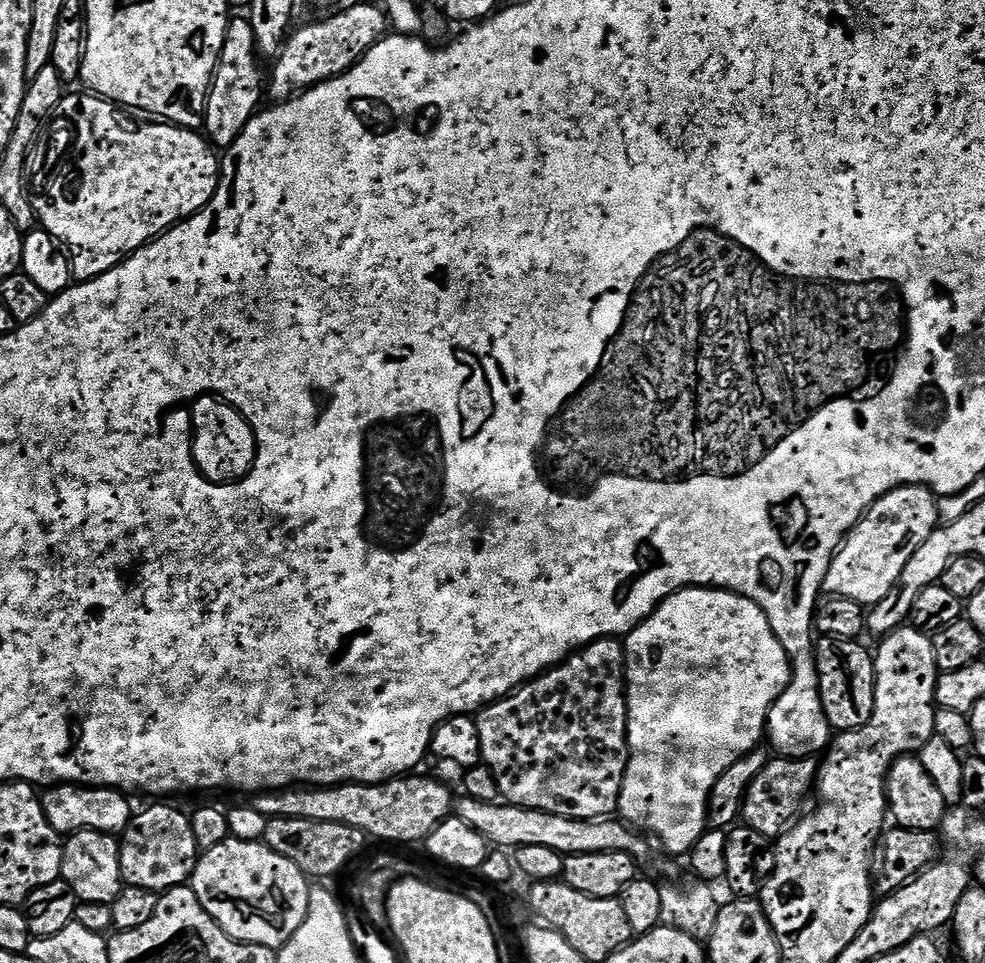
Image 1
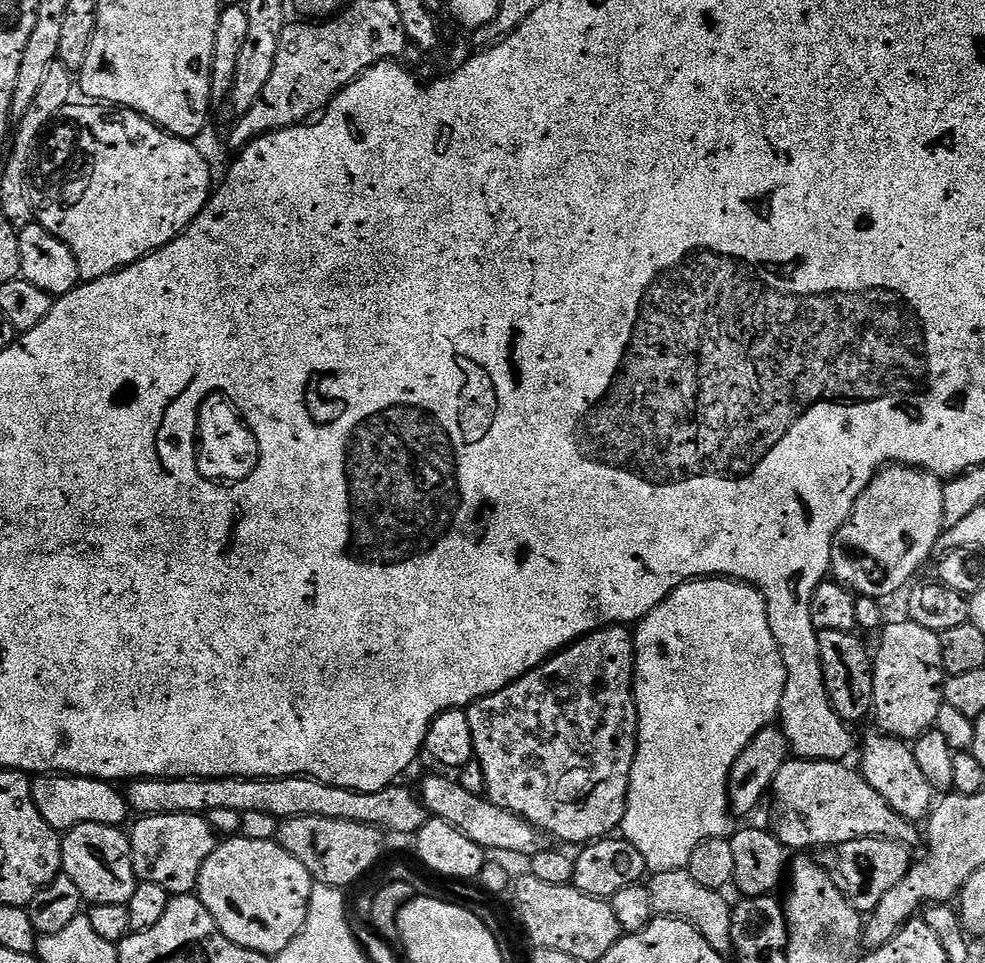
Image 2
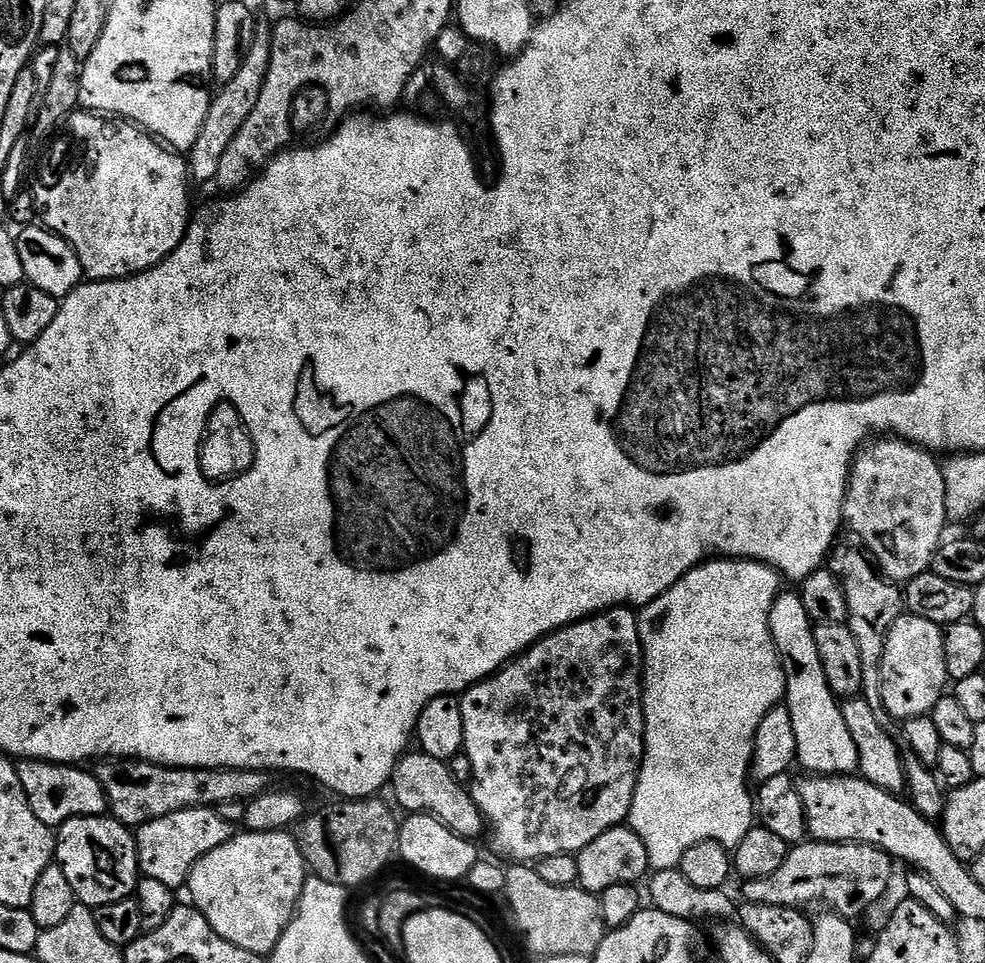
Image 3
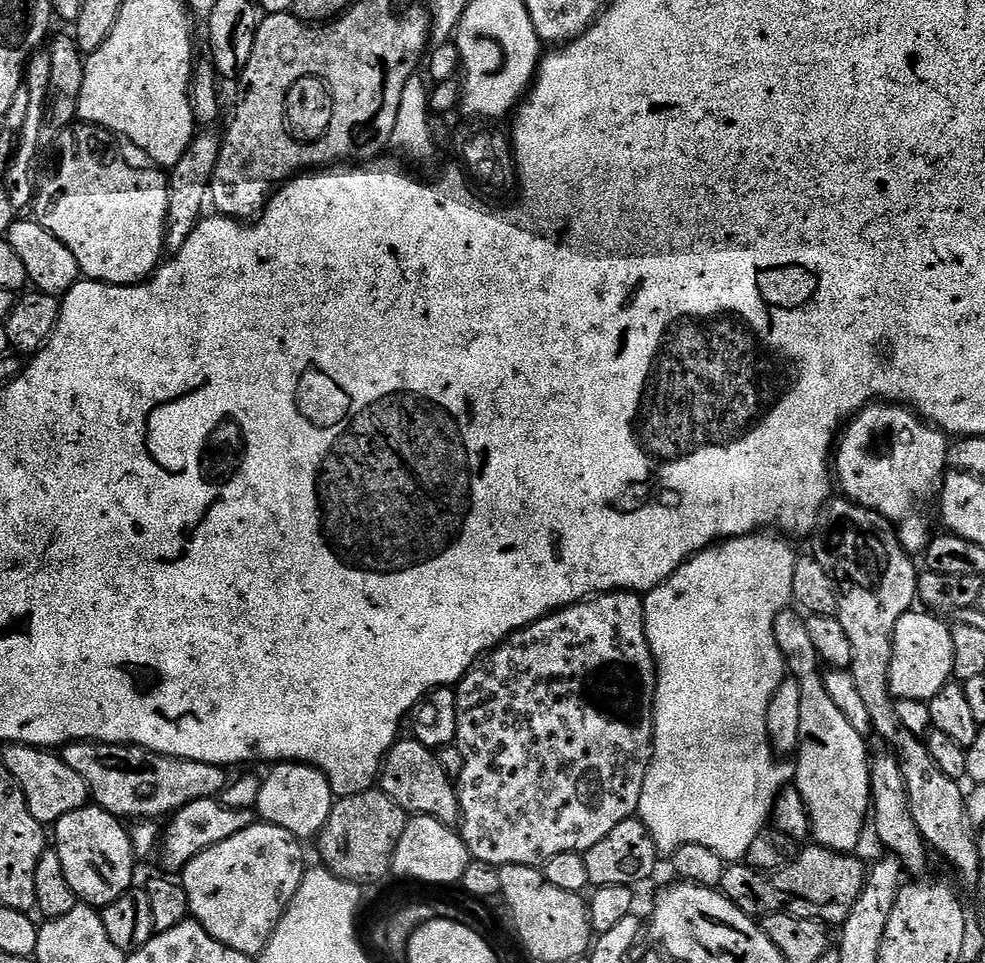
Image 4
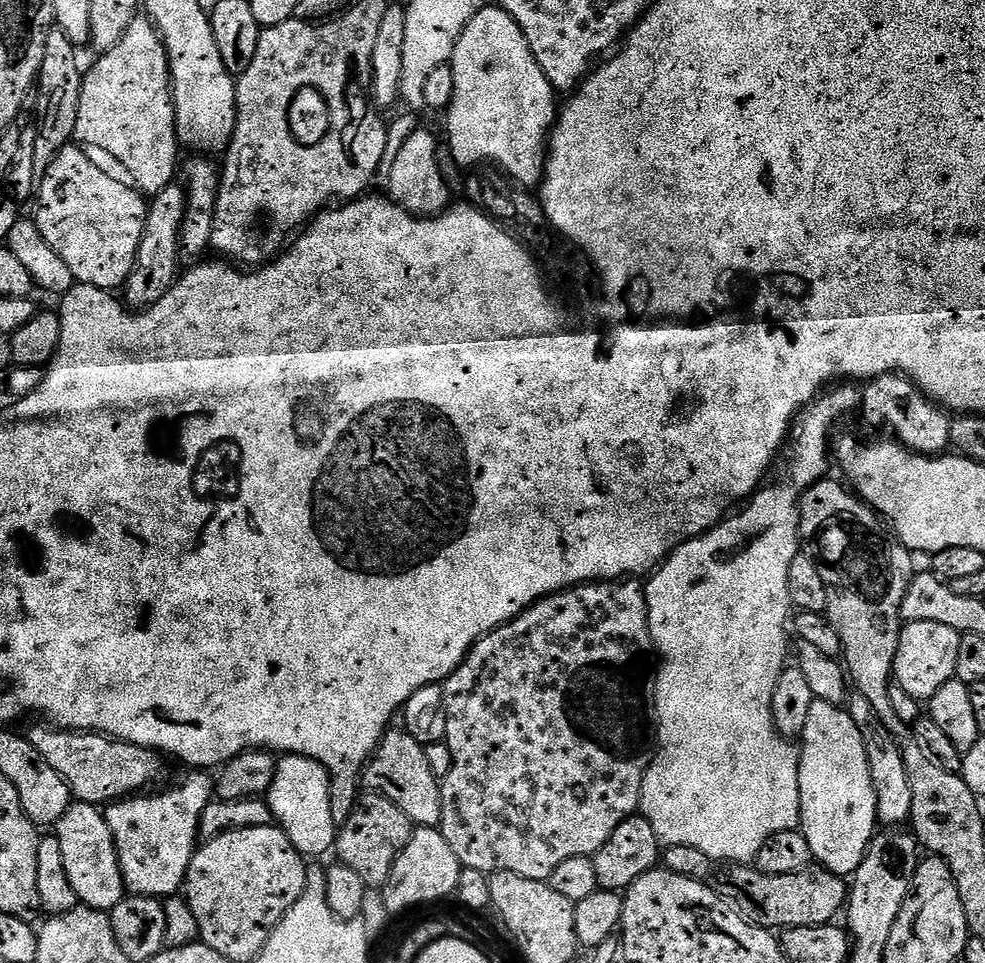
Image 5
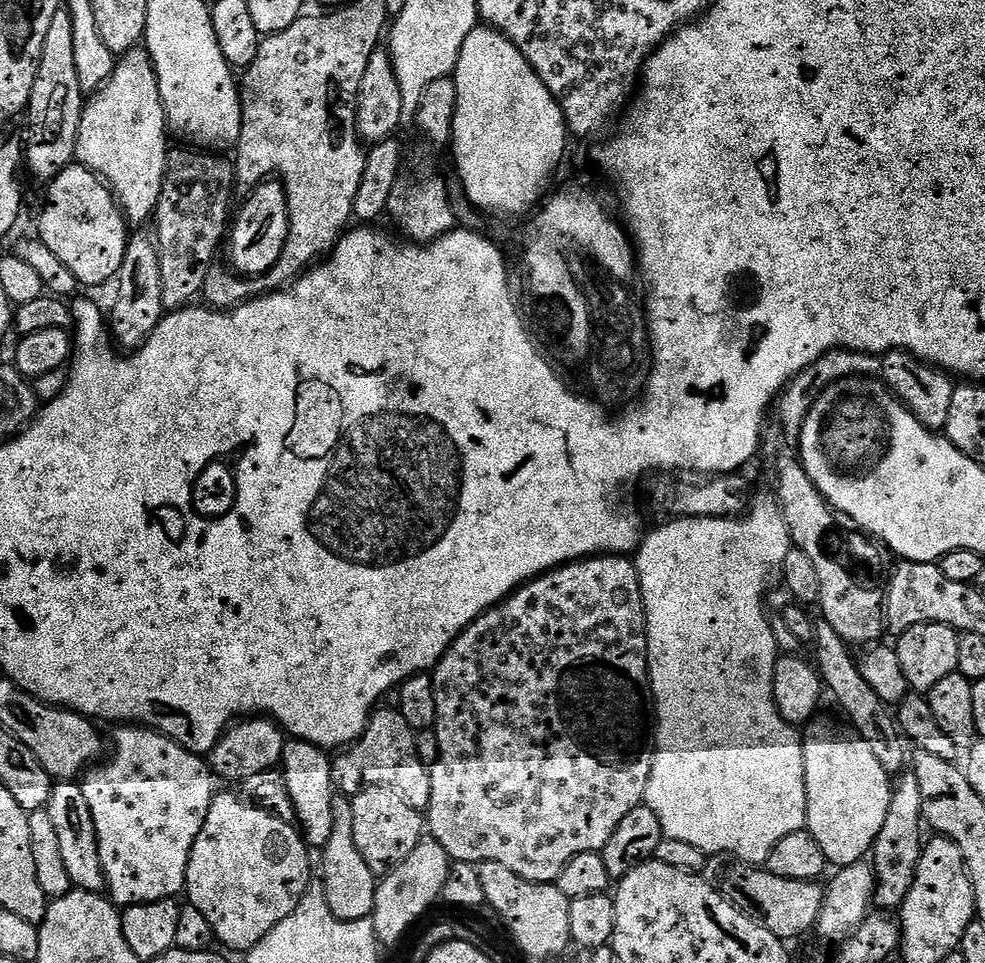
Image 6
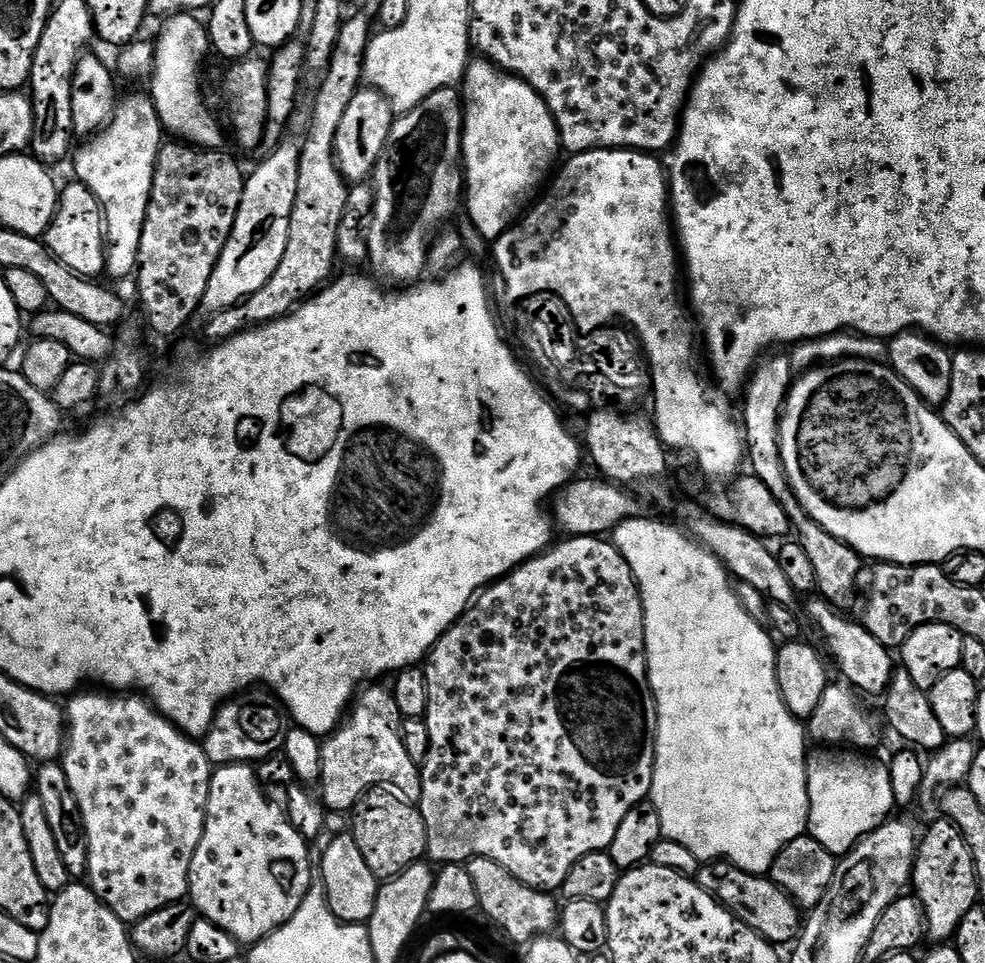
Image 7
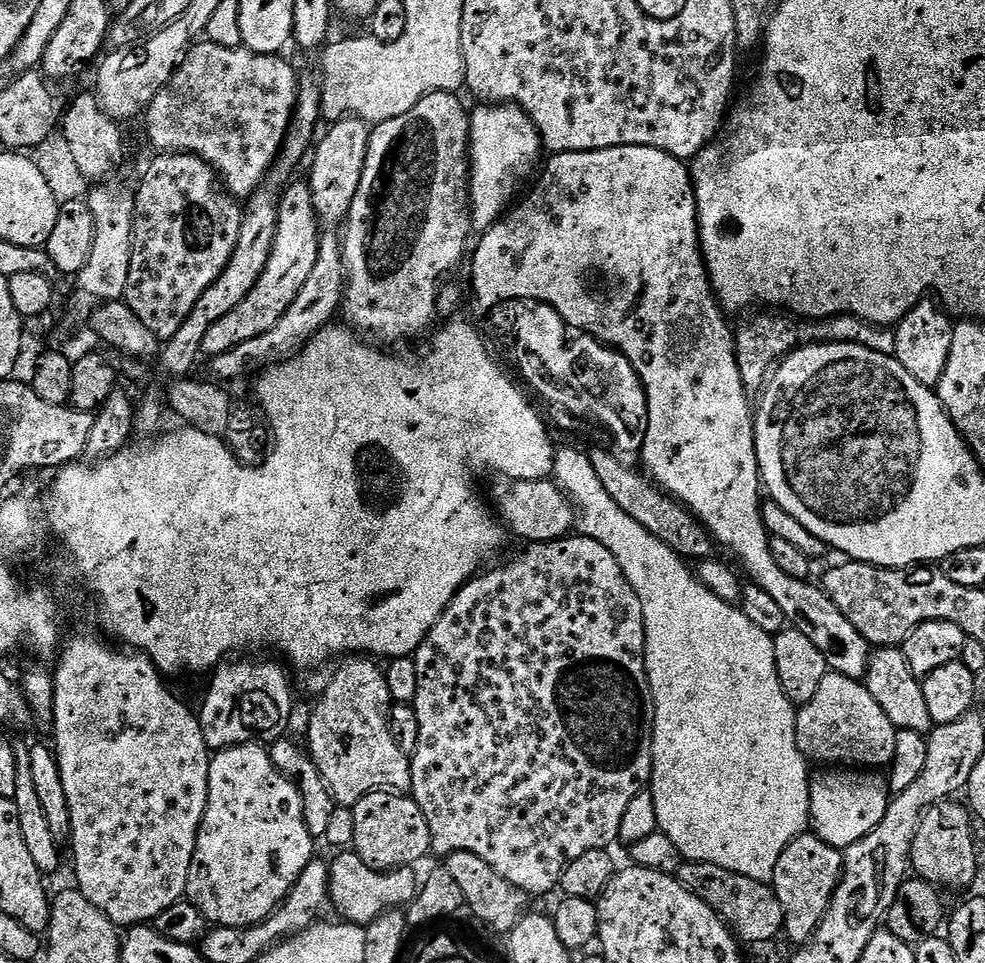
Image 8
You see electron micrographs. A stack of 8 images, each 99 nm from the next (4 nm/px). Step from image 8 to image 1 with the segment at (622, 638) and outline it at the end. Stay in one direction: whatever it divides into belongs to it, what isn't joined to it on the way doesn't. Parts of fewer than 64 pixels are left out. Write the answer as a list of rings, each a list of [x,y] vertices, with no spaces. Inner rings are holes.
[[[619,639],[596,640],[579,652],[572,653],[567,660],[563,660],[556,667],[541,672],[535,680],[520,685],[511,696],[505,696],[495,704],[481,708],[475,717],[475,722],[478,726],[478,738],[482,742],[480,759],[482,764],[492,772],[499,795],[507,803],[517,804],[519,808],[533,808],[575,820],[602,820],[611,817],[619,809],[622,782],[628,765],[628,694],[624,678],[624,646]]]

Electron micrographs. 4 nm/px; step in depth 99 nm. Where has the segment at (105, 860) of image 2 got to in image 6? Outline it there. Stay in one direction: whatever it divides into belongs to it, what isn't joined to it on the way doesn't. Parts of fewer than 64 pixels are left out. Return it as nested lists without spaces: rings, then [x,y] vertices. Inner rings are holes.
[[[76,782],[53,783],[47,809],[50,823],[58,833],[58,846],[62,849],[62,858],[66,861],[66,870],[73,885],[82,892],[105,891],[102,858],[98,854],[98,838],[94,830],[94,818],[90,806],[86,806],[86,794],[82,794],[80,784]]]

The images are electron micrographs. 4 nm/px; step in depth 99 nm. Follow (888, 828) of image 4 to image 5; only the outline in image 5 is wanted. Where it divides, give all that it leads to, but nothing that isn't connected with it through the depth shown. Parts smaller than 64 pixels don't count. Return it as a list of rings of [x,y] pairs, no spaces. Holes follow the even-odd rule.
[[[853,691],[846,700],[846,710],[850,718],[854,718],[854,726],[858,726],[858,734],[862,734],[862,746],[866,746],[866,762],[870,762],[870,782],[874,782],[874,798],[876,799],[876,819],[884,826],[904,826],[912,819],[914,793],[910,791],[910,778],[906,774],[906,762],[902,758],[902,750],[898,750],[898,742],[886,726],[882,726],[882,718],[874,714],[874,706],[862,694]]]

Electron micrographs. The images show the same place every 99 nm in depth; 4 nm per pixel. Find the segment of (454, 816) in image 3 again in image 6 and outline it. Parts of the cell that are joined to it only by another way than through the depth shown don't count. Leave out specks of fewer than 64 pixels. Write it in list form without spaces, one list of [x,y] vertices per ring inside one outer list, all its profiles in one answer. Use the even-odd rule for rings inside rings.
[[[395,707],[383,708],[373,711],[368,717],[368,725],[359,740],[347,750],[341,751],[337,755],[341,755],[340,757],[332,760],[332,783],[335,791],[351,798],[369,784],[381,784],[390,786],[390,790],[398,790],[398,794],[406,798],[409,806],[427,809],[432,773],[418,758],[414,729]]]

